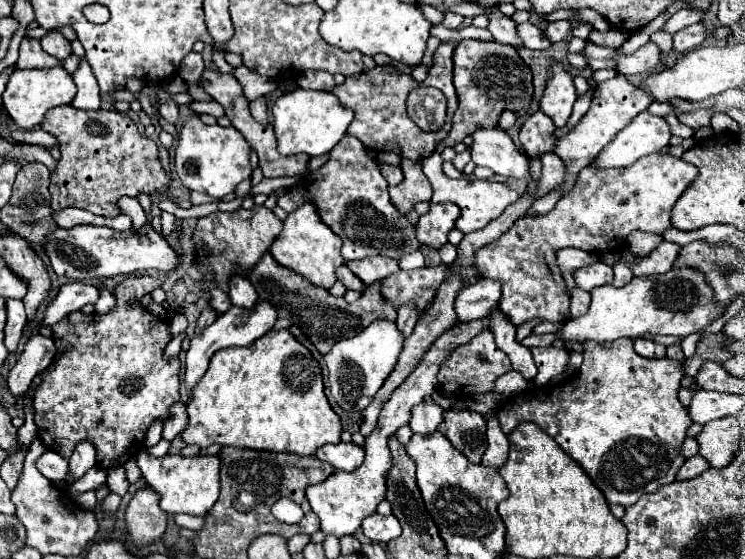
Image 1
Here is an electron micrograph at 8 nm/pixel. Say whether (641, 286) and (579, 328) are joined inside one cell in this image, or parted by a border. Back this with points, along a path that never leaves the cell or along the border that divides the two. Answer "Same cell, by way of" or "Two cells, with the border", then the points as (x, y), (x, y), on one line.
Same cell, by way of (634, 300)

